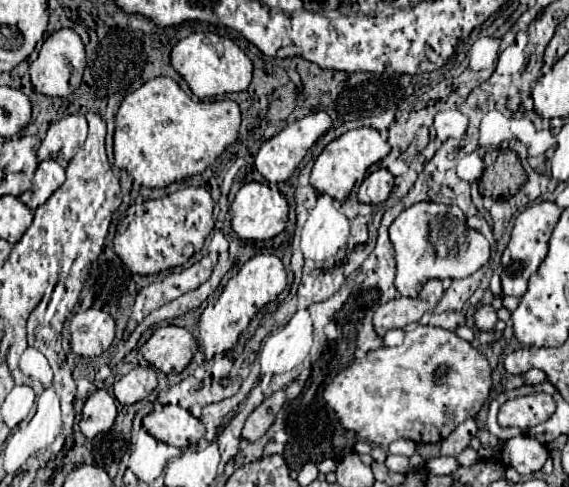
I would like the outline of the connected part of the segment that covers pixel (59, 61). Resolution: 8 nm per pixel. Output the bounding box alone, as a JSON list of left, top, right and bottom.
[31,28,85,96]

